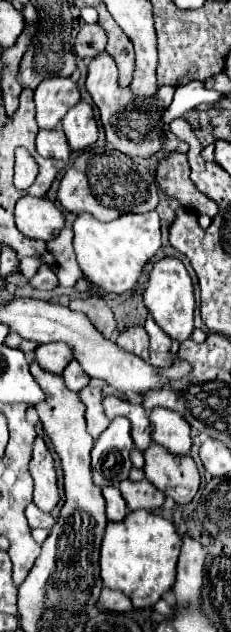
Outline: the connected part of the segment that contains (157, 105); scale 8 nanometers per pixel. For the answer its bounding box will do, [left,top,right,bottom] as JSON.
[85,52,175,158]

